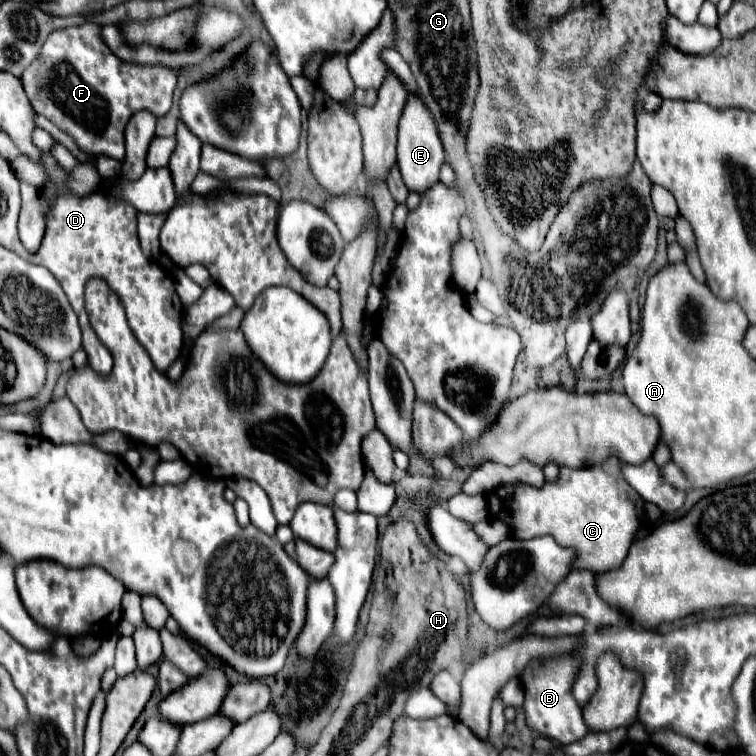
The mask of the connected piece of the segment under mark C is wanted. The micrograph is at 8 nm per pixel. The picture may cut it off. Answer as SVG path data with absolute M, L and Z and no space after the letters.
M616 458L606 460L600 466L590 466L582 470L572 470L572 468L562 468L560 478L556 482L546 482L542 488L532 488L532 486L516 486L512 494L512 518L508 520L510 532L514 538L526 540L526 538L536 538L536 536L552 536L560 546L574 548L578 558L574 562L574 568L586 568L594 572L606 572L618 568L628 554L628 548L632 544L632 538L636 534L639 526L644 527L649 521L644 521L645 510L641 496L636 494L620 476L622 462Z

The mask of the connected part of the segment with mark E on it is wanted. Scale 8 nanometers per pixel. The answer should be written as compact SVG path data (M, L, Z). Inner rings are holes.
M410 94L398 128L398 166L408 190L420 194L426 192L430 186L434 186L438 182L438 172L442 162L444 162L444 150L434 116L430 114L426 102L422 102L422 96Z

